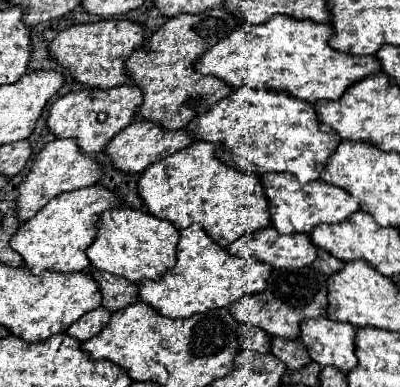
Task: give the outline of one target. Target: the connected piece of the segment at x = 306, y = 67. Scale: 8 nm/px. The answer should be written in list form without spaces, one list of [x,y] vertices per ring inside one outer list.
[[[273,16],[265,24],[241,26],[219,40],[197,60],[197,72],[211,74],[231,88],[261,86],[281,90],[311,104],[317,100],[339,100],[349,84],[379,72],[381,66],[375,56],[349,56],[333,50],[329,46],[331,34],[333,28],[329,24]]]

